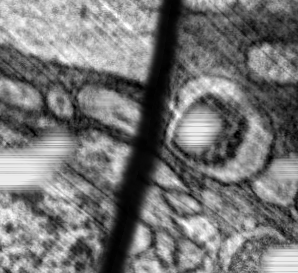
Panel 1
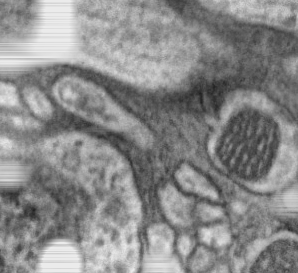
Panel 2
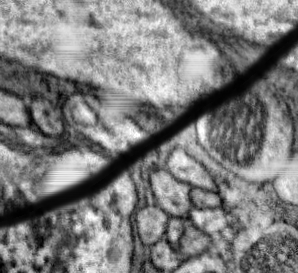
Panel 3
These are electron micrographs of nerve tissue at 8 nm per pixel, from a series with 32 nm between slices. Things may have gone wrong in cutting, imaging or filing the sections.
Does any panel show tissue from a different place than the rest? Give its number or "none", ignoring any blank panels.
none

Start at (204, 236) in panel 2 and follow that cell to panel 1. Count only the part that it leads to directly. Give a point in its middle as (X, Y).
(196, 229)

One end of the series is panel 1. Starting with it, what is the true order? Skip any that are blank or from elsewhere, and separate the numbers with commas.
1, 3, 2

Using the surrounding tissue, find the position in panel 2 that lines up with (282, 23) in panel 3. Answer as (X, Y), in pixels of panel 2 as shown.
(271, 4)

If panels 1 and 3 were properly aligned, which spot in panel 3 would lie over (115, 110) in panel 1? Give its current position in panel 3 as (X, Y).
(106, 125)

